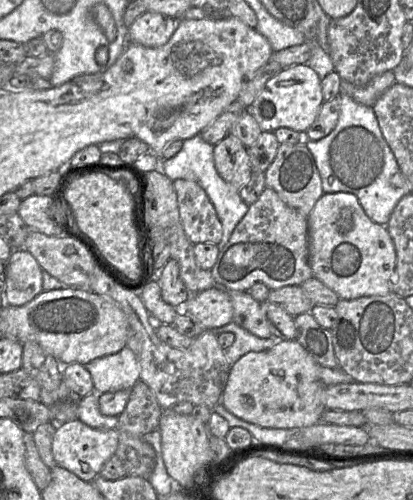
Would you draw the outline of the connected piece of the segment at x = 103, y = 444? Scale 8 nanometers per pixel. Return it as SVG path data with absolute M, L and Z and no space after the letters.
M79 419L56 425L52 437L52 454L57 465L88 482L99 475L104 463L115 454L117 446L118 433L115 428L94 428Z

